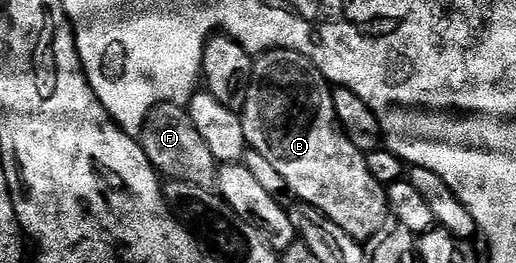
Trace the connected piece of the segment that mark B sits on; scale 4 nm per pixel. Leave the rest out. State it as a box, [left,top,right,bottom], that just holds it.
[240,48,390,242]

